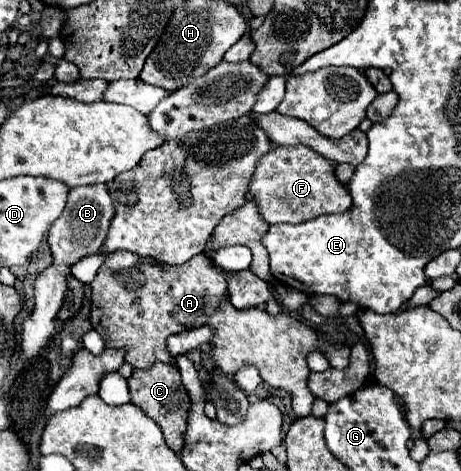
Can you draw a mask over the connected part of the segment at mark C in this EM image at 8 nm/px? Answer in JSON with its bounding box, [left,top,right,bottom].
[127,363,189,453]

